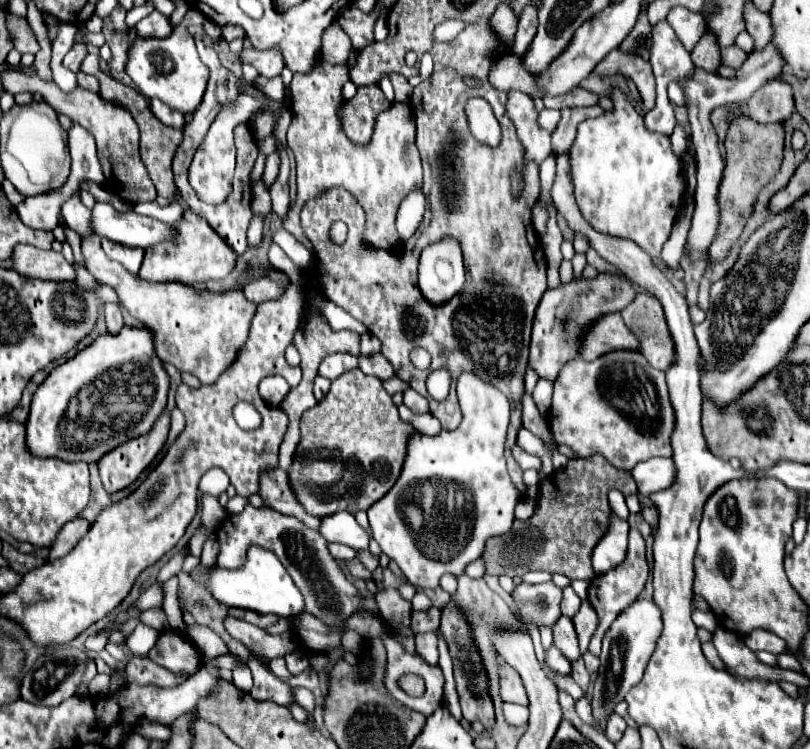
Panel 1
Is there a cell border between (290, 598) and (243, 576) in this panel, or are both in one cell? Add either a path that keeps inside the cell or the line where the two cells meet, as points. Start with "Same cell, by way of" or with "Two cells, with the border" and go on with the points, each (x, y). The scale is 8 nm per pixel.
Same cell, by way of (267, 591)

